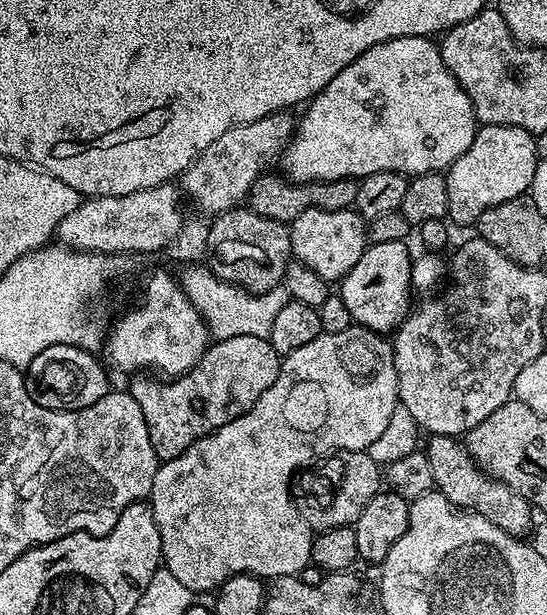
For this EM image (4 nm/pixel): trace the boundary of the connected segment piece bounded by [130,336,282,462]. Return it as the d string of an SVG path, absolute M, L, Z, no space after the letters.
M239 336L209 343L202 358L183 376L147 380L144 377L147 375L137 375L130 391L138 406L142 406L142 418L146 418L150 446L154 446L157 461L178 458L178 454L203 436L249 412L258 398L274 386L274 378L278 378L280 373L281 359L268 339Z

